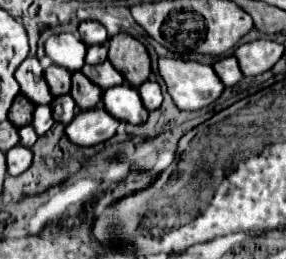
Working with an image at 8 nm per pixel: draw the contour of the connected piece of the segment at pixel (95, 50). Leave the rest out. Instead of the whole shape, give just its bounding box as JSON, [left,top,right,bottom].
[85,44,107,64]

